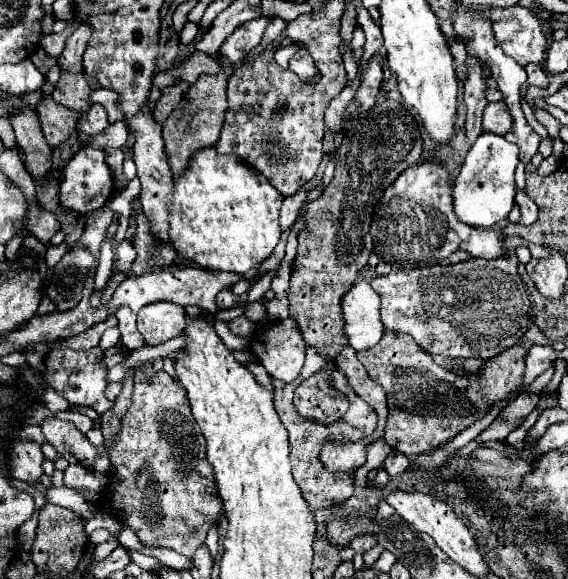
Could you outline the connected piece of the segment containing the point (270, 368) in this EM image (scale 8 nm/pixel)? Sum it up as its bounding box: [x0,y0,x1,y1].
[251,318,305,382]

